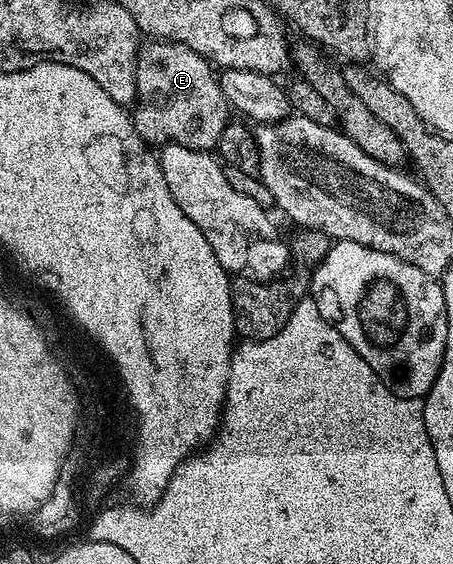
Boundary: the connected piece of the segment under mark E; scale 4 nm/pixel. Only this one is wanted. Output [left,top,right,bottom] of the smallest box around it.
[132,41,232,152]

